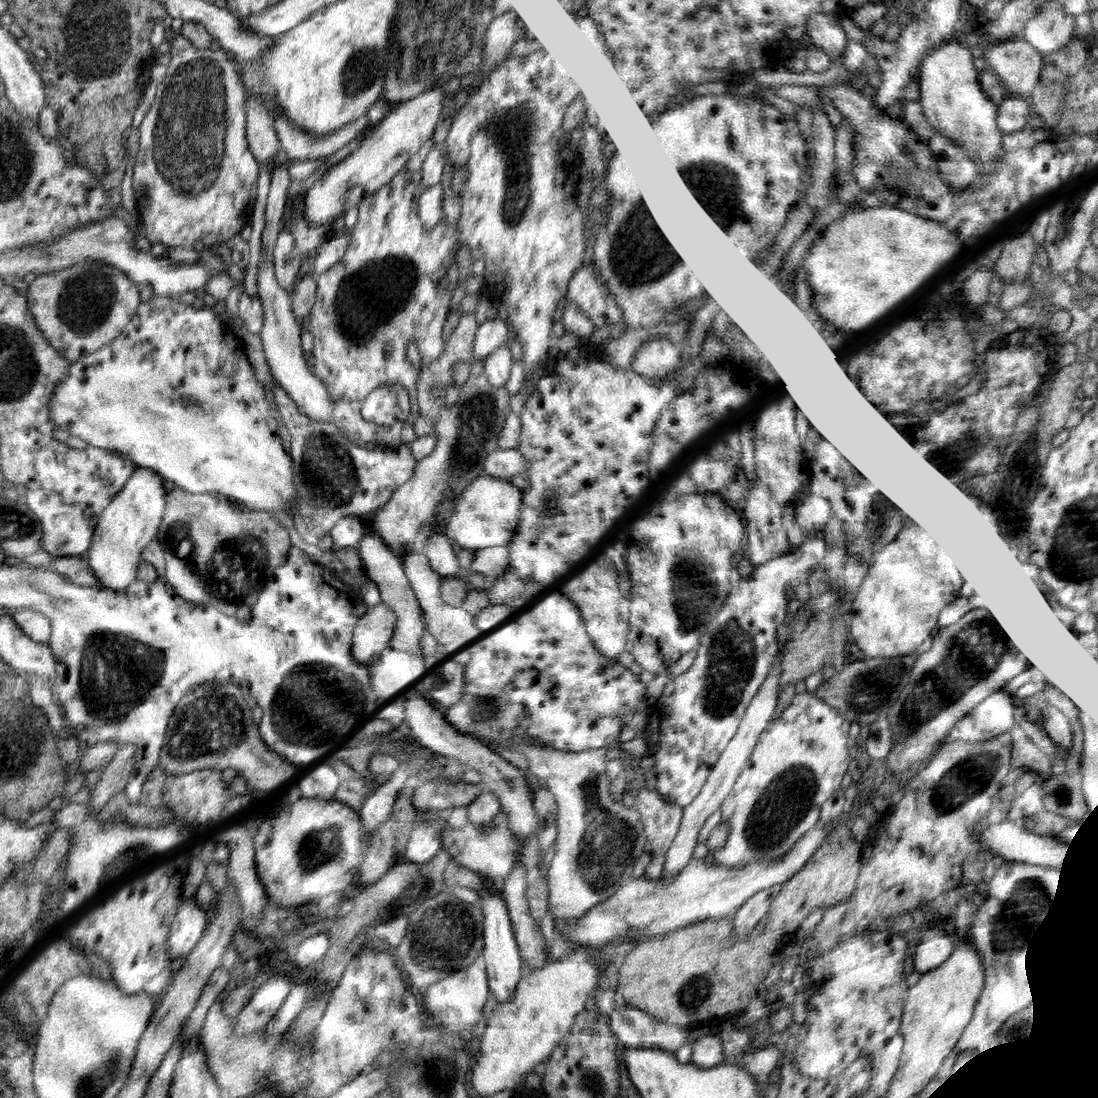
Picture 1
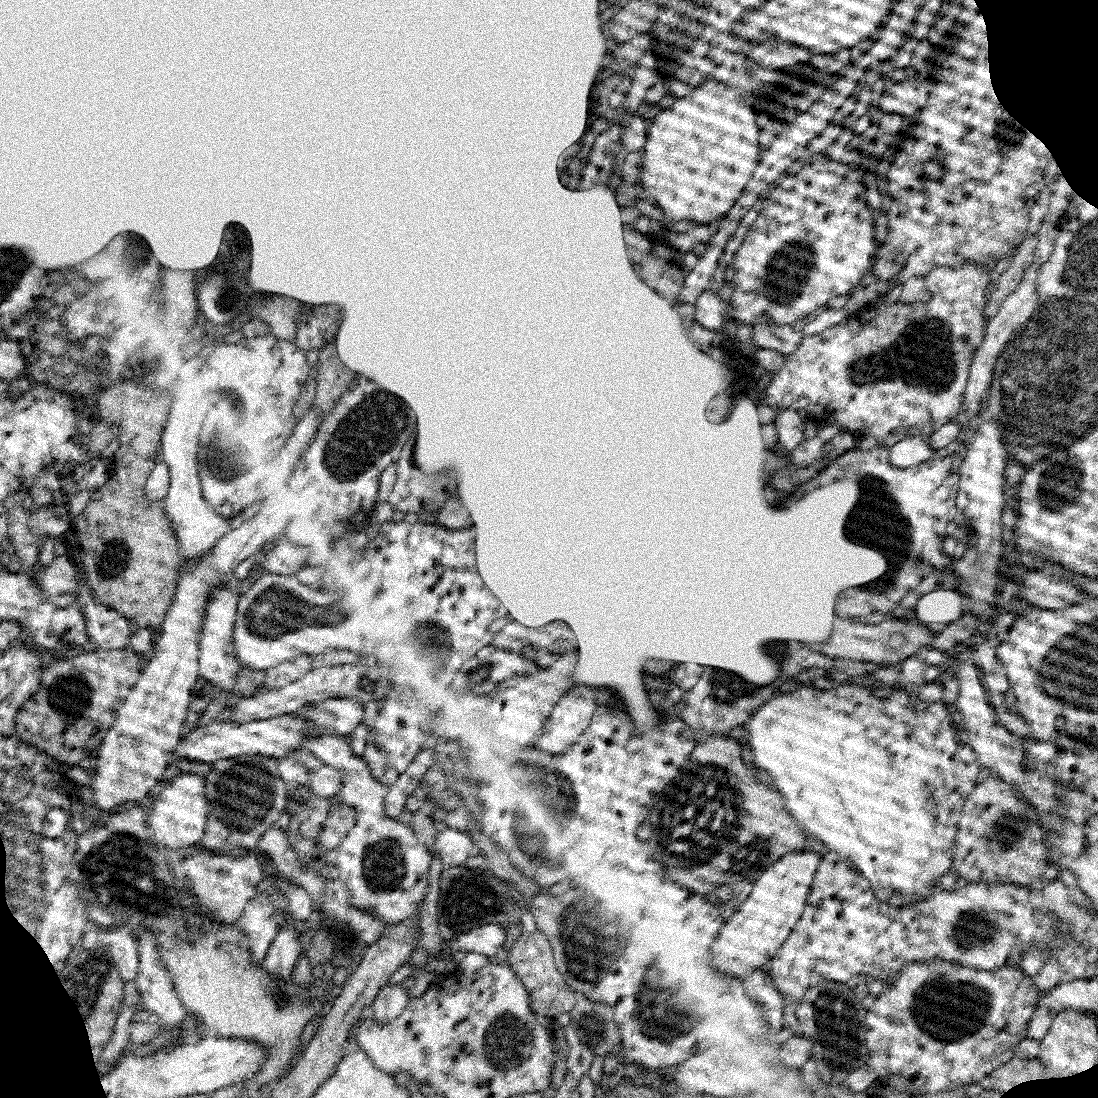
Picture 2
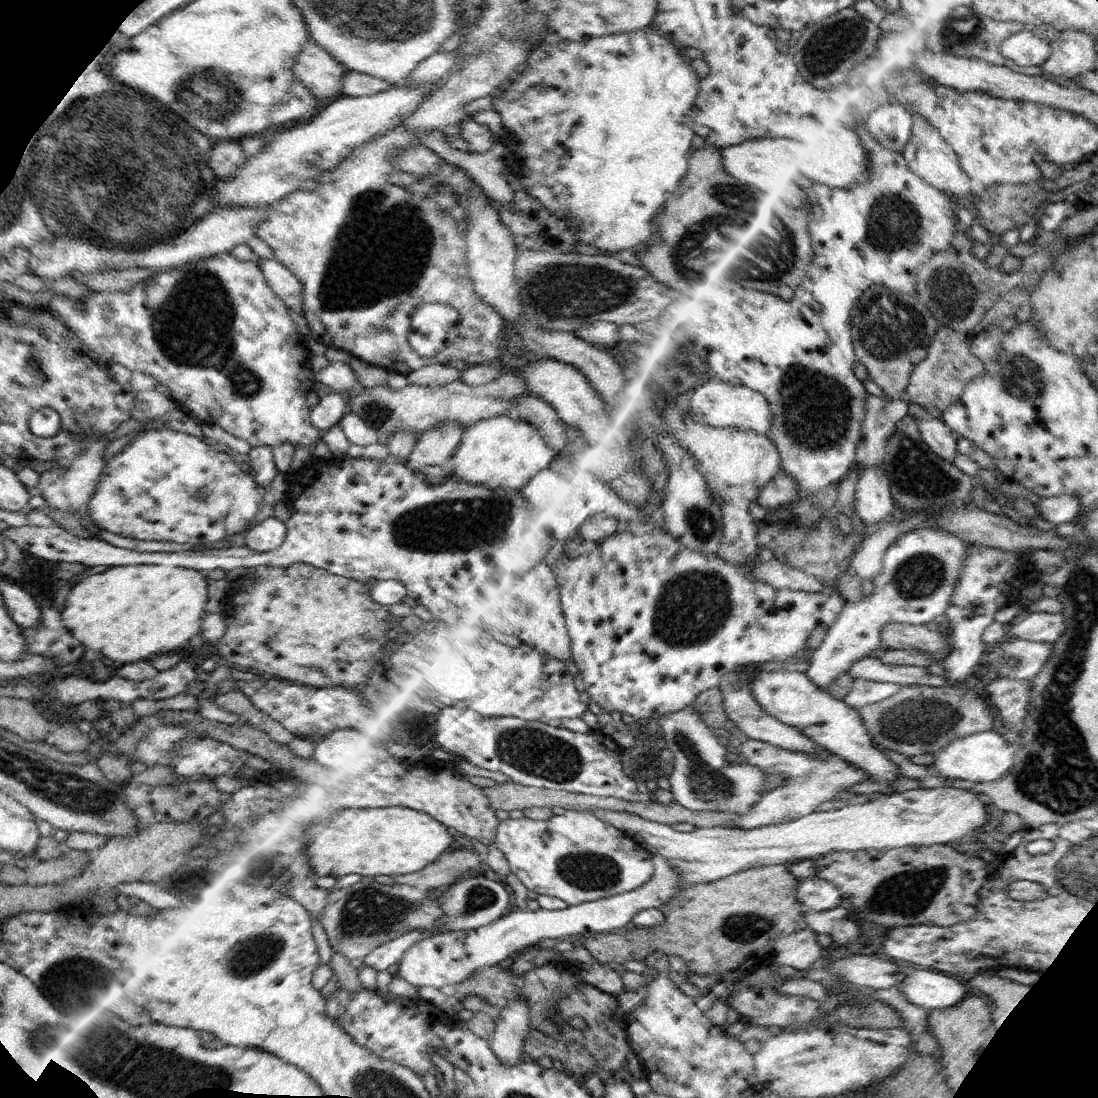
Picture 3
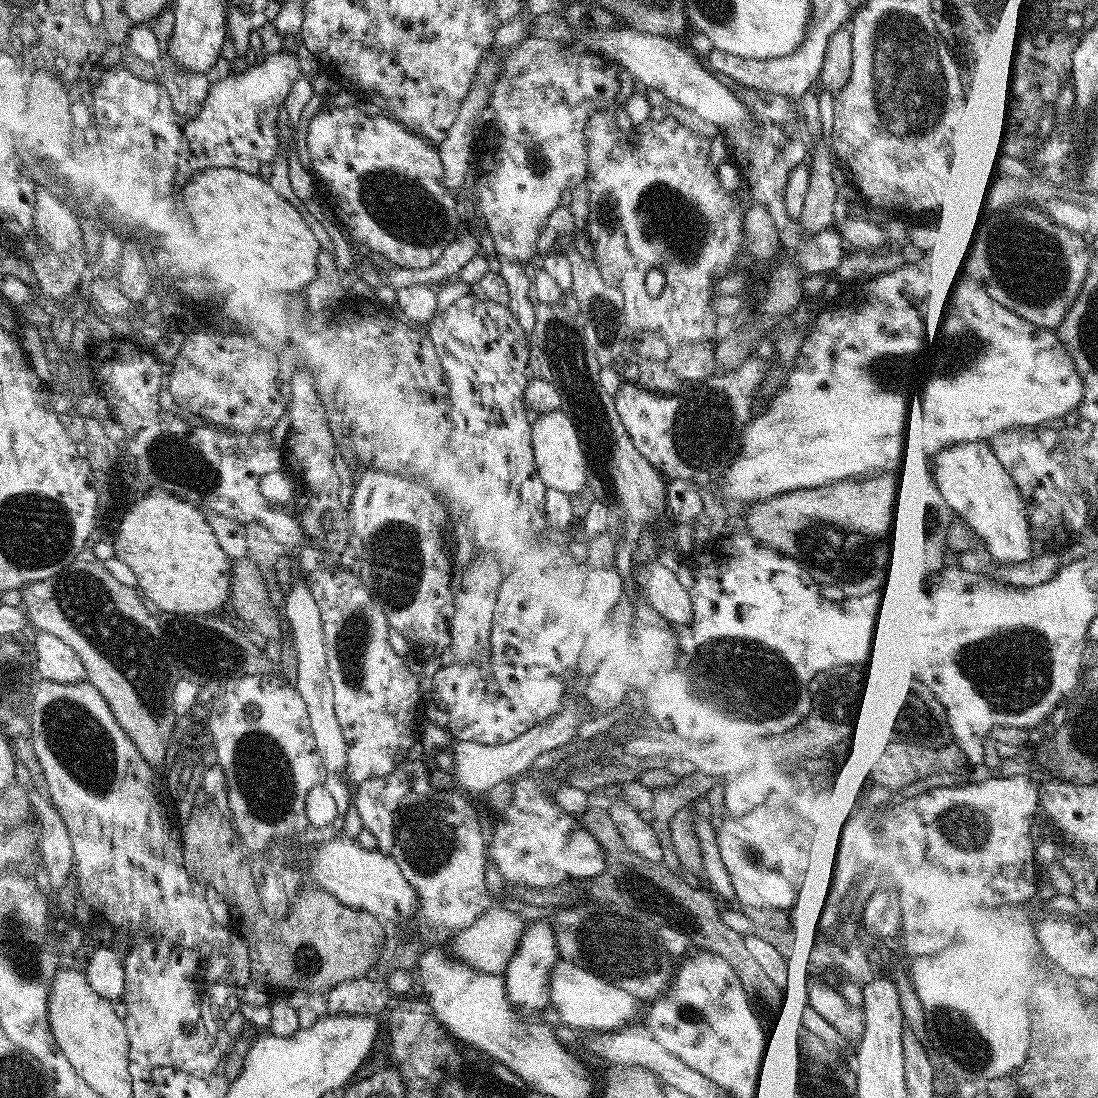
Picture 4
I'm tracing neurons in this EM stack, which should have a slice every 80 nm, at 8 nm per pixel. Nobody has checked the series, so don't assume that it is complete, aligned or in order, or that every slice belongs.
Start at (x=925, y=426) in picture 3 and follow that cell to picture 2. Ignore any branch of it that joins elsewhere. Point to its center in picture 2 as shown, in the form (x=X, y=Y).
(x=486, y=940)

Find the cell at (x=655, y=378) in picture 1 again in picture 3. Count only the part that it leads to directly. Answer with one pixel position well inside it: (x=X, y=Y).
(x=268, y=535)

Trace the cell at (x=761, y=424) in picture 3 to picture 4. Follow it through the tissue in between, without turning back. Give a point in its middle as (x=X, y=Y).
(x=664, y=592)

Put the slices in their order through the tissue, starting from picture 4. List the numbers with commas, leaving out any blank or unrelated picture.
4, 1, 2, 3

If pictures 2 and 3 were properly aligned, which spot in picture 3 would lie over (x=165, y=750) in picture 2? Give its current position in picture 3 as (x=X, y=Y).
(x=912, y=800)

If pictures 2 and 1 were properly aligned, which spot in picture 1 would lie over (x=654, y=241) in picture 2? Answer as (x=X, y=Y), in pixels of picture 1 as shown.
(x=753, y=382)

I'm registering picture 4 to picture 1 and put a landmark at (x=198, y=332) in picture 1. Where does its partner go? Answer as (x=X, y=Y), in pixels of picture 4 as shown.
(x=902, y=292)

